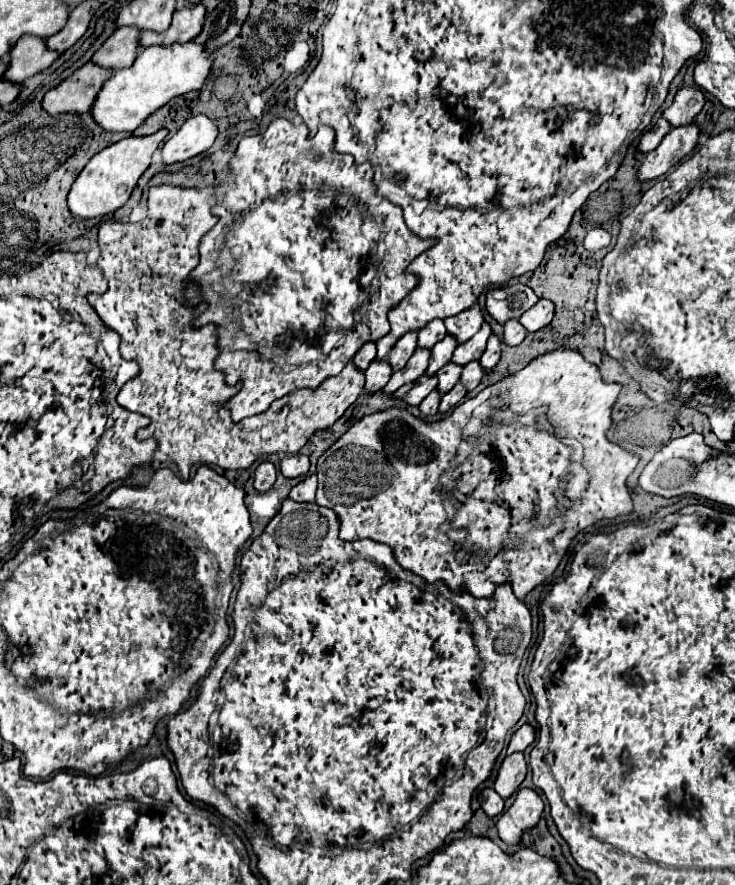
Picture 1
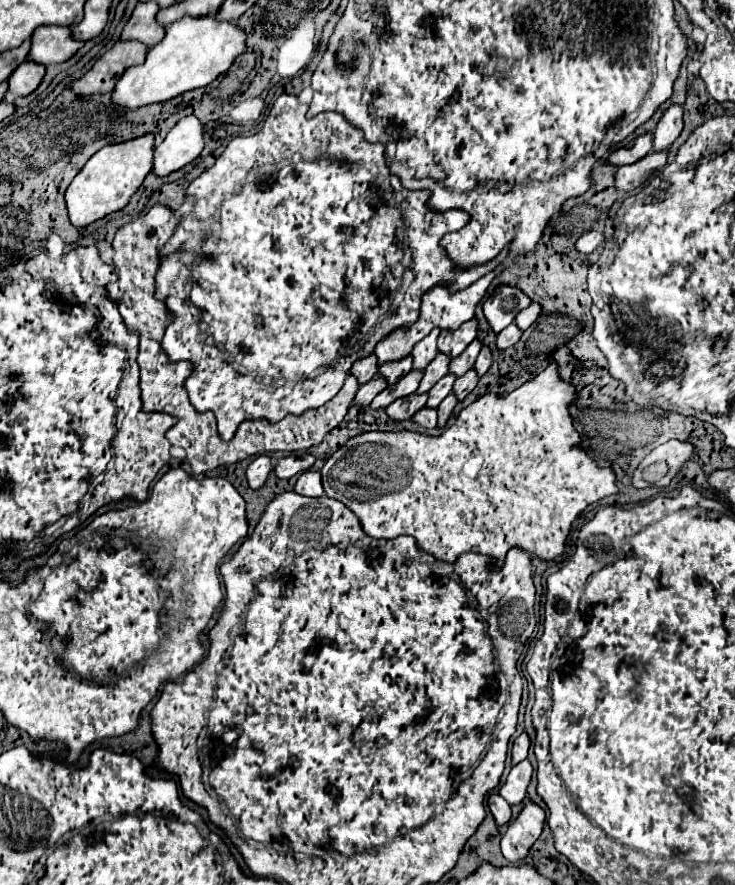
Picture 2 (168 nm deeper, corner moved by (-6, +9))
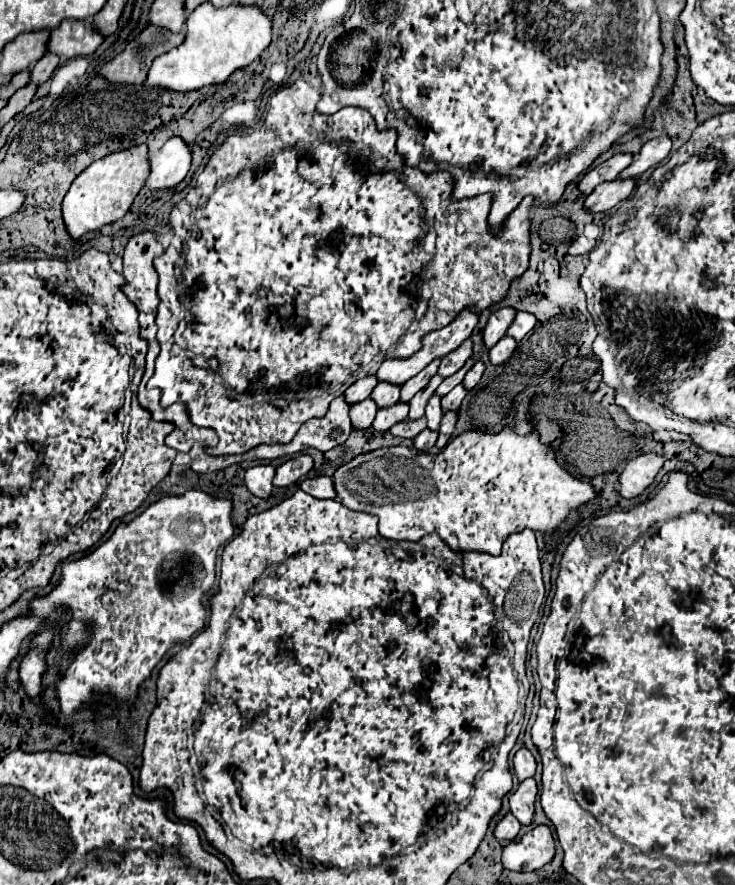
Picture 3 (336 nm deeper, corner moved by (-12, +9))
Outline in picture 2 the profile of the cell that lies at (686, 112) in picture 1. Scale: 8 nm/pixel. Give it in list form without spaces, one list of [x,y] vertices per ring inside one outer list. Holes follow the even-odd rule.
[[[672,104],[664,116],[660,118],[656,130],[654,130],[654,150],[664,150],[668,148],[682,132],[684,128],[684,106]]]

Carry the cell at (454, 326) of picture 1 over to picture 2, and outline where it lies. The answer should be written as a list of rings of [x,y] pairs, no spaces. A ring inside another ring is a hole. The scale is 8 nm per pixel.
[[[472,318],[470,322],[464,322],[458,330],[444,330],[438,338],[438,350],[448,354],[450,358],[462,354],[466,346],[478,336],[478,320]]]

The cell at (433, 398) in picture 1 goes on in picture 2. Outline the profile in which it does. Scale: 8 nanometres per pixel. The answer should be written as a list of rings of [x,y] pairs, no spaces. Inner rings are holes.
[[[424,406],[422,410],[418,410],[418,414],[414,414],[412,420],[424,428],[434,428],[436,426],[436,408],[430,410],[428,406]]]

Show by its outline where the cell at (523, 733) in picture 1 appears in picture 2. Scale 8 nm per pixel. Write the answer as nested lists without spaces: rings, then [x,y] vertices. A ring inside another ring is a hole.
[[[522,732],[512,744],[512,762],[516,764],[516,762],[524,760],[526,754],[528,754],[528,748],[530,748],[530,738],[528,738],[526,732]]]

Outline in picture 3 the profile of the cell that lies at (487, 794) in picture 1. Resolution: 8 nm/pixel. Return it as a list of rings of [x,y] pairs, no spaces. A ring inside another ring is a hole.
[[[506,814],[502,820],[500,820],[500,824],[496,826],[496,830],[494,830],[494,836],[502,842],[512,842],[512,840],[516,840],[518,838],[518,832],[520,832],[520,822],[512,816],[512,814]]]

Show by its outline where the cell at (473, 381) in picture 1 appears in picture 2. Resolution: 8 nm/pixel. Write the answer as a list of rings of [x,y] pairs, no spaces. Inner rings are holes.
[[[470,368],[466,374],[462,374],[456,382],[454,382],[454,388],[452,388],[452,392],[458,396],[458,400],[464,400],[474,388],[476,388],[476,384],[478,384],[478,380],[480,380],[480,376],[478,376],[478,372],[474,370],[474,368]]]

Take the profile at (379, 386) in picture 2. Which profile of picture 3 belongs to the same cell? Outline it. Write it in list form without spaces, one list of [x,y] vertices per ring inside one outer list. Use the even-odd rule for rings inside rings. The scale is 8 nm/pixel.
[[[366,398],[364,402],[358,402],[350,408],[352,428],[356,428],[356,430],[370,428],[374,422],[374,416],[376,416],[376,404],[370,398]]]

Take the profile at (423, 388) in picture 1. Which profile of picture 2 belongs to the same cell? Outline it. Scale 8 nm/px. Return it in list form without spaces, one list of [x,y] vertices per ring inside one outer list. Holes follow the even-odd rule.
[[[412,392],[410,396],[404,396],[404,398],[398,398],[394,400],[386,412],[392,420],[408,420],[412,418],[424,404],[426,404],[426,398],[428,394],[418,394],[418,392]]]

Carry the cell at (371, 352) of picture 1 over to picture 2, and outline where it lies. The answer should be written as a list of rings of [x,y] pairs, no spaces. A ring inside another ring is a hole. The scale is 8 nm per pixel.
[[[374,354],[364,356],[364,358],[360,358],[360,360],[356,360],[356,362],[352,364],[350,372],[358,378],[360,384],[364,384],[364,382],[368,382],[372,376],[376,376],[376,372],[378,372],[378,360],[374,358]]]

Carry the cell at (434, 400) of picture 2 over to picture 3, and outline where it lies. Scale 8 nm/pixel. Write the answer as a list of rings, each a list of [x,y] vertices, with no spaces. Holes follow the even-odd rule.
[[[432,396],[428,406],[426,406],[426,420],[428,420],[428,430],[438,430],[438,424],[442,420],[442,408],[440,408],[440,398]]]

